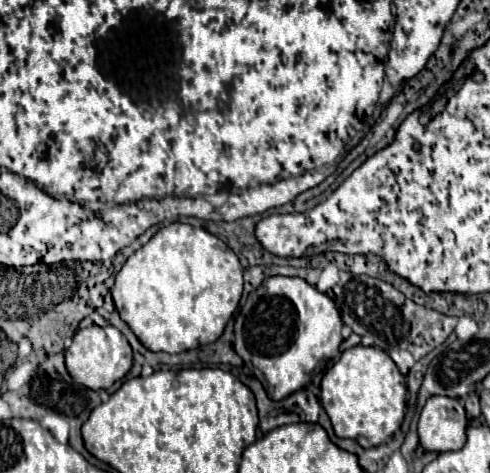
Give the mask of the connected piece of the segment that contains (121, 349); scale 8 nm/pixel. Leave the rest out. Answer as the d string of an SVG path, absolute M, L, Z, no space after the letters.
M93 324L76 331L73 344L65 350L65 364L69 366L67 370L77 384L83 384L91 390L107 390L127 374L133 364L133 356L127 338L117 328L102 328Z

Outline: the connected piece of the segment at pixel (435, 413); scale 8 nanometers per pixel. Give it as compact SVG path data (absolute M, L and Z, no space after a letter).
M431 396L421 410L417 432L425 450L459 450L465 444L467 432L465 406L457 398Z

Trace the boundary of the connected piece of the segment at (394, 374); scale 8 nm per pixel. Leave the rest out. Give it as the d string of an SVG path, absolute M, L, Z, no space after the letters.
M353 346L327 369L321 380L321 406L339 438L357 440L363 448L383 444L401 426L407 386L391 356L377 346Z

